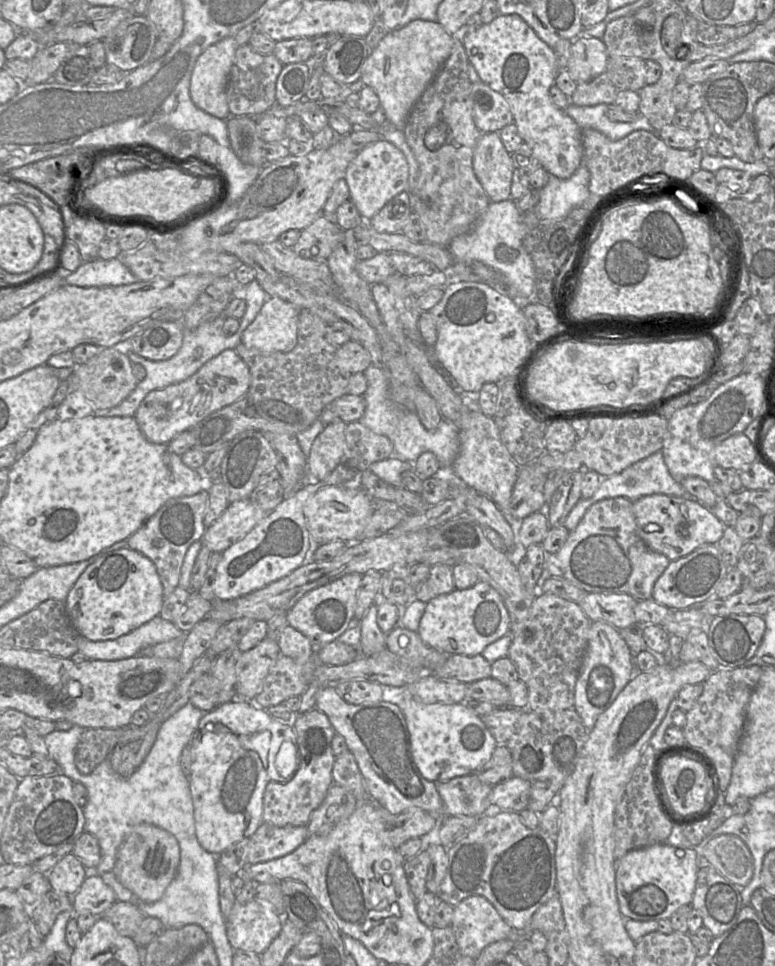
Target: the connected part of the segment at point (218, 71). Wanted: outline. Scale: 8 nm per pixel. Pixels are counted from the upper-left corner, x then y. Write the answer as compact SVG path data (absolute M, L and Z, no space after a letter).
M226 37L210 45L198 57L191 75L190 97L192 102L206 113L224 120L231 116L226 99L226 87L237 47L234 37Z

